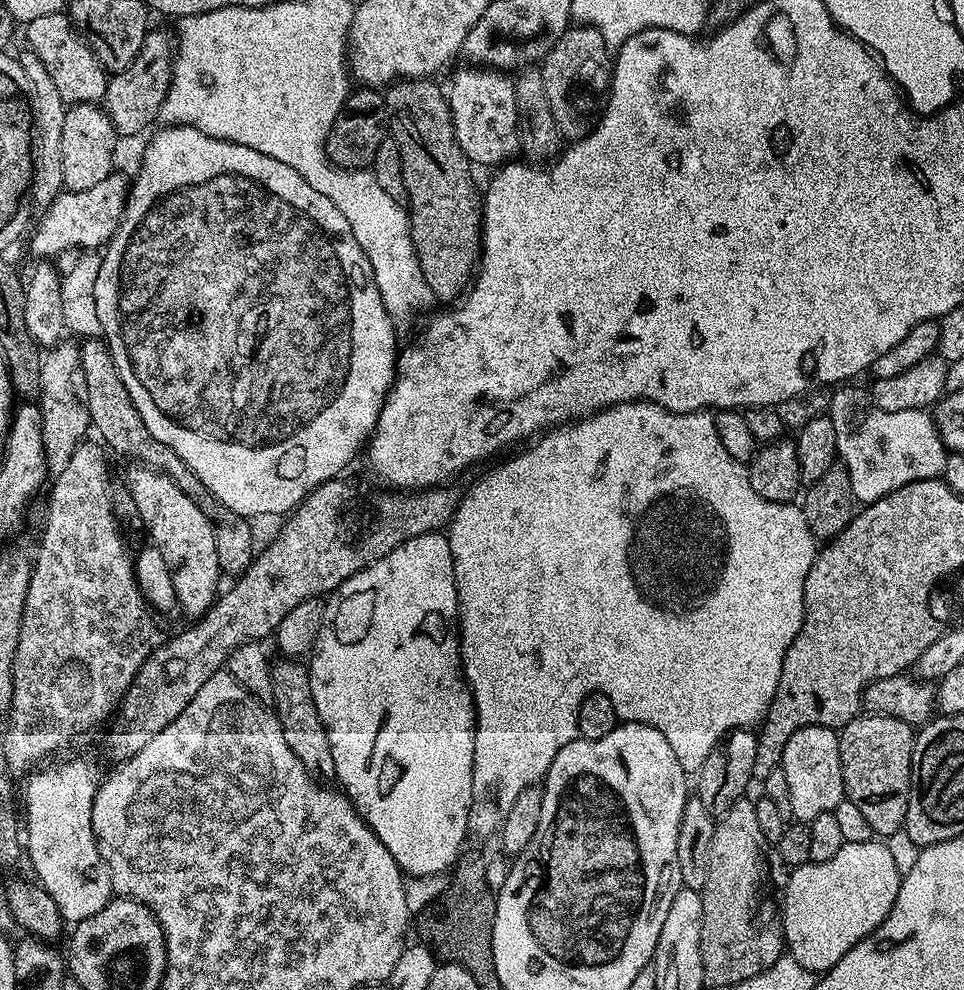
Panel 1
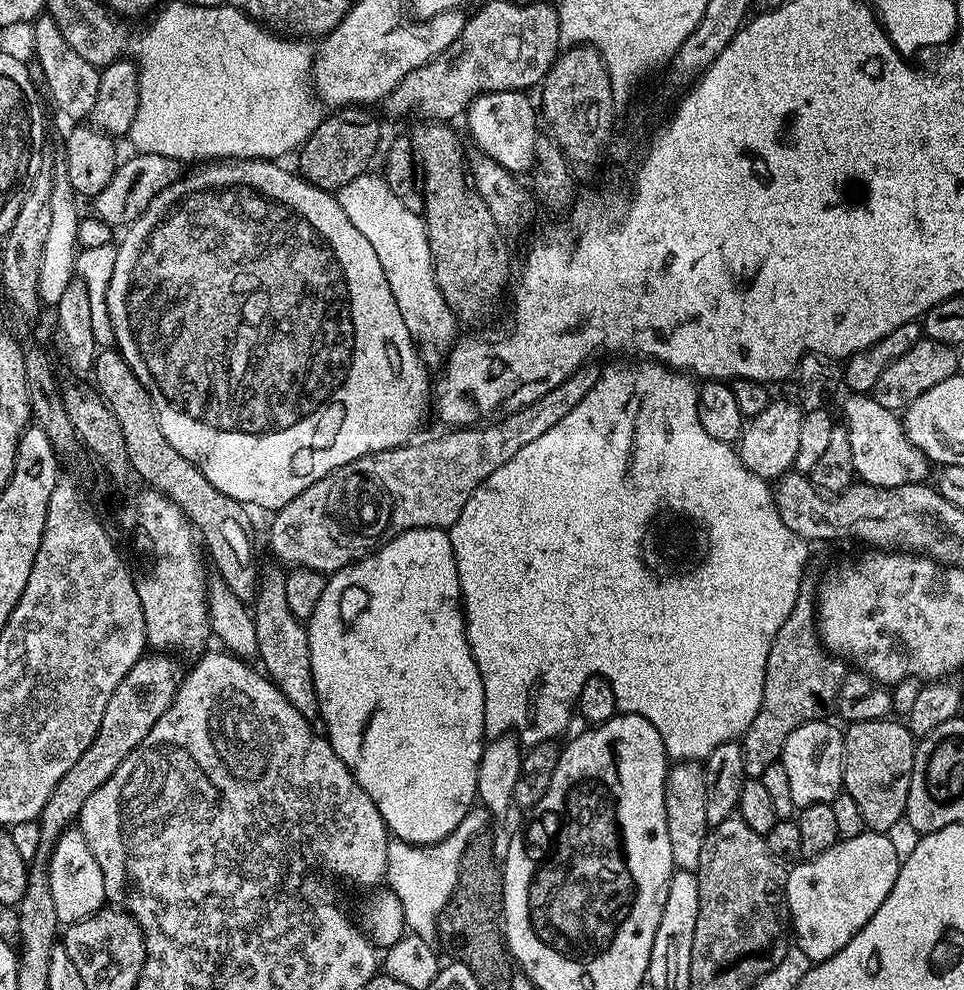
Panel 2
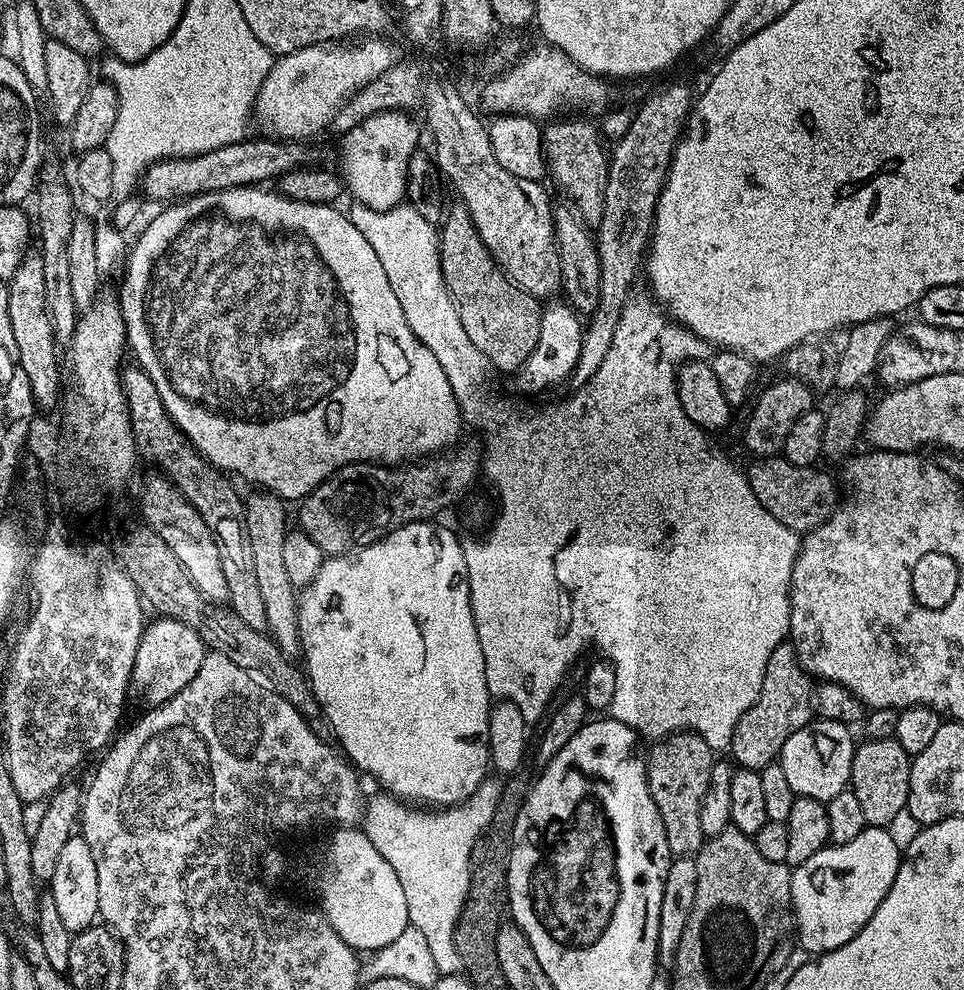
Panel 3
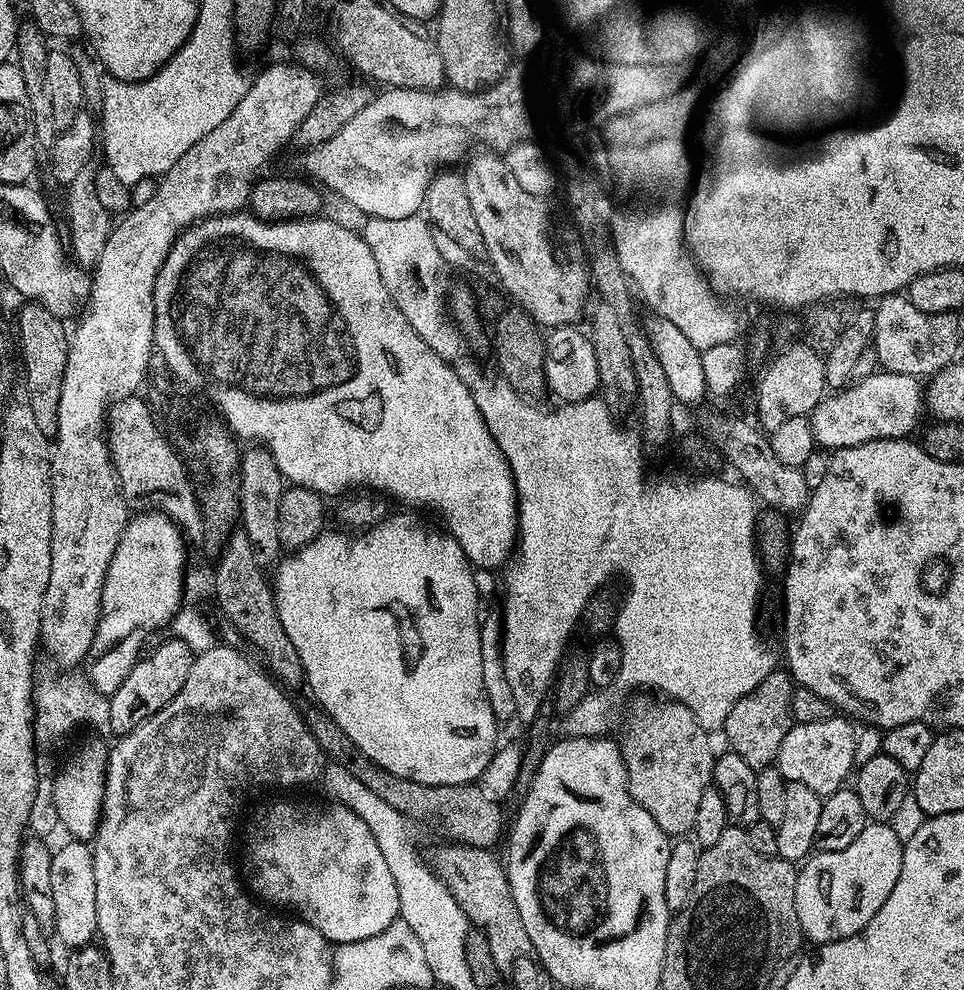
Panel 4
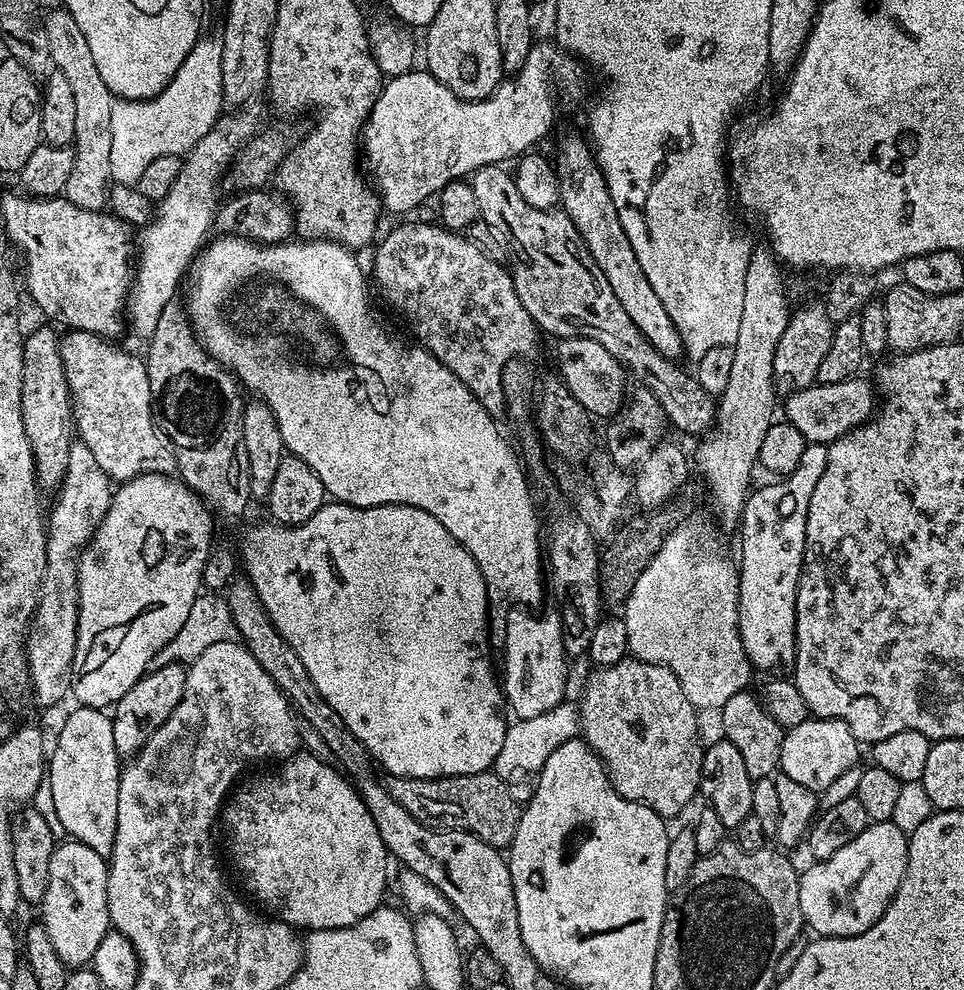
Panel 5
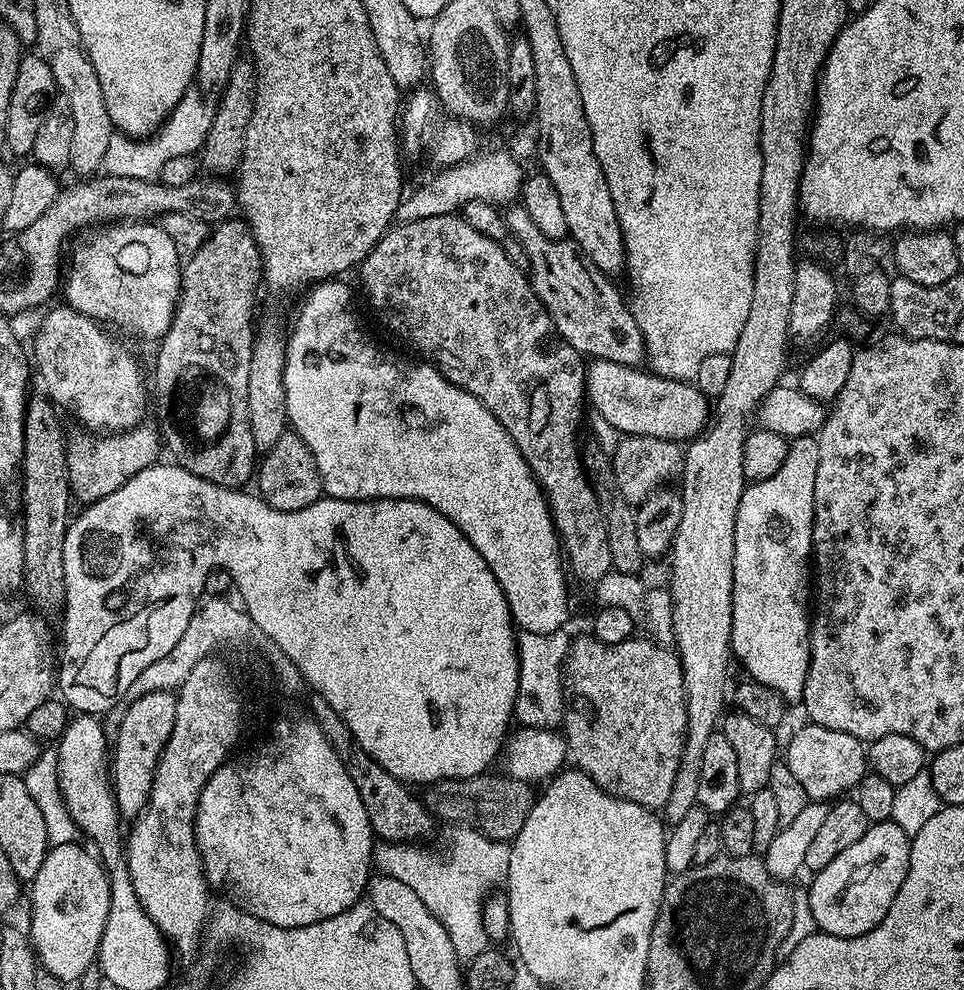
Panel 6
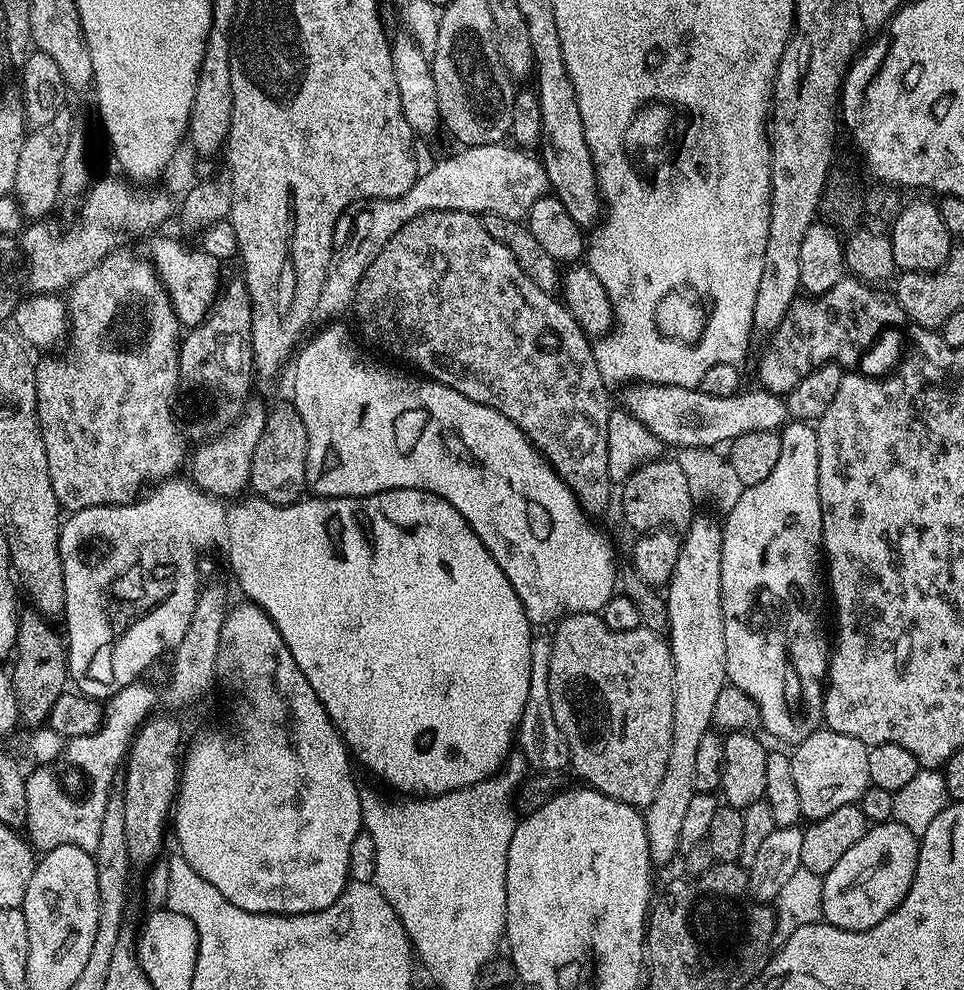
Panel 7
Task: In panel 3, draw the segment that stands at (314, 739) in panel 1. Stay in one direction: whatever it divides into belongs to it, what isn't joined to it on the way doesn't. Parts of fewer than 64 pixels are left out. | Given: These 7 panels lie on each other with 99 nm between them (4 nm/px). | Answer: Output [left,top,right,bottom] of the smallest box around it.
[244,490,302,658]

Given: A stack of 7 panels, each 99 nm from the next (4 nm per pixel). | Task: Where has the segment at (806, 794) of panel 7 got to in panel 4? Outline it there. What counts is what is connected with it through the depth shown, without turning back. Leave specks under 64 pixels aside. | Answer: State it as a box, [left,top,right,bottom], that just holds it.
[774,714,857,798]

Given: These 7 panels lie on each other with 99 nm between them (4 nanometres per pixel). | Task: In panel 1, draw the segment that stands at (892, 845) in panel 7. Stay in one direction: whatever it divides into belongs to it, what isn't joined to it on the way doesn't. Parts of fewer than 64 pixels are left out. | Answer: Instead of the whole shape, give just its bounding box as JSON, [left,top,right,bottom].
[782,838,902,974]

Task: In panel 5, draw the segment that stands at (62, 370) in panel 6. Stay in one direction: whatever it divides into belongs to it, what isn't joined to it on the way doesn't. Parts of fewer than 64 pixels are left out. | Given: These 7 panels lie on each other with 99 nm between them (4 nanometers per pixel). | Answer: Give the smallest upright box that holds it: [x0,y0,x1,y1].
[60,331,178,483]

